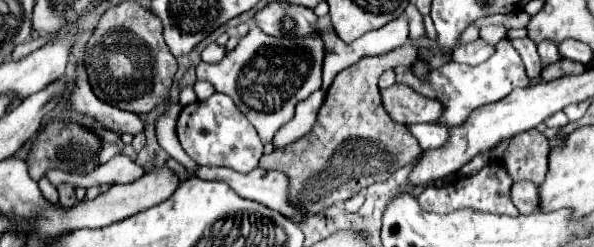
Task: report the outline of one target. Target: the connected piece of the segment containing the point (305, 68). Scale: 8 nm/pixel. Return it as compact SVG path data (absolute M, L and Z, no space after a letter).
M253 26L237 48L227 52L217 64L201 62L197 66L197 78L207 80L217 92L233 98L237 108L249 118L259 132L263 144L271 142L275 132L293 118L295 104L305 100L311 92L321 88L323 66L323 38L311 36L301 40L263 40L263 30Z

